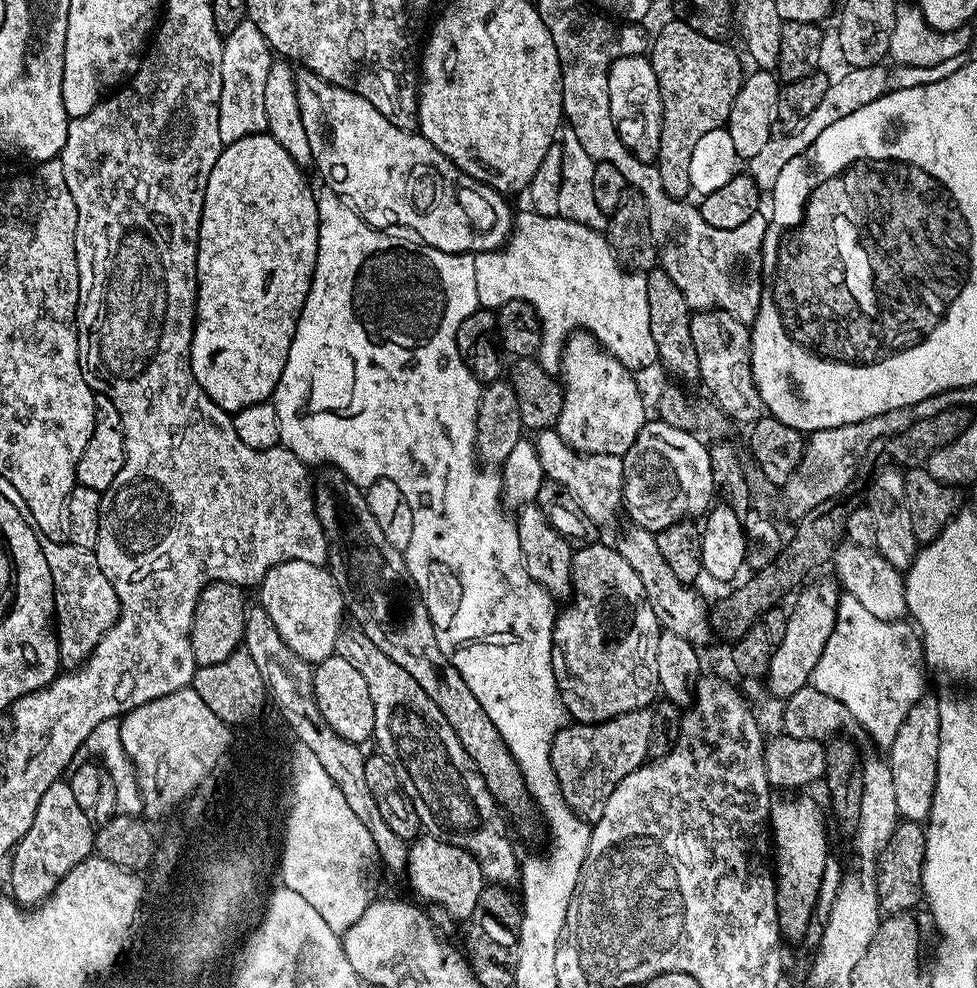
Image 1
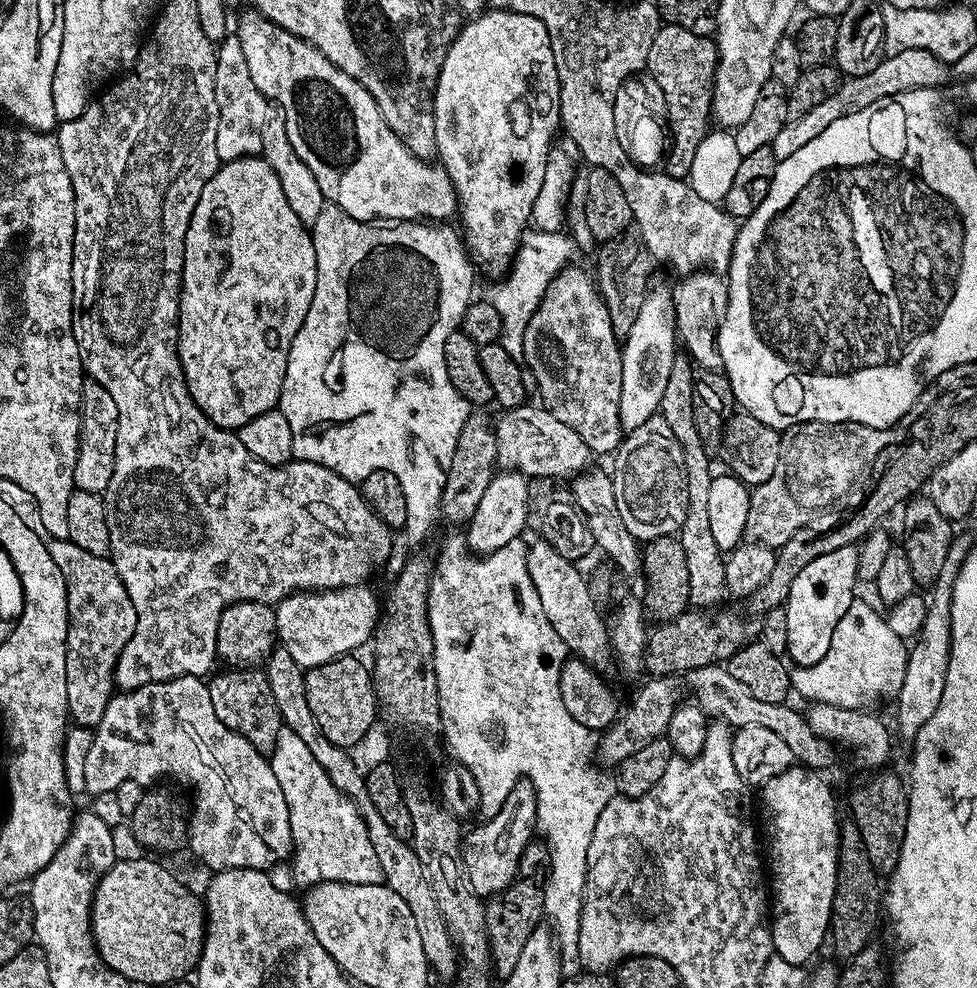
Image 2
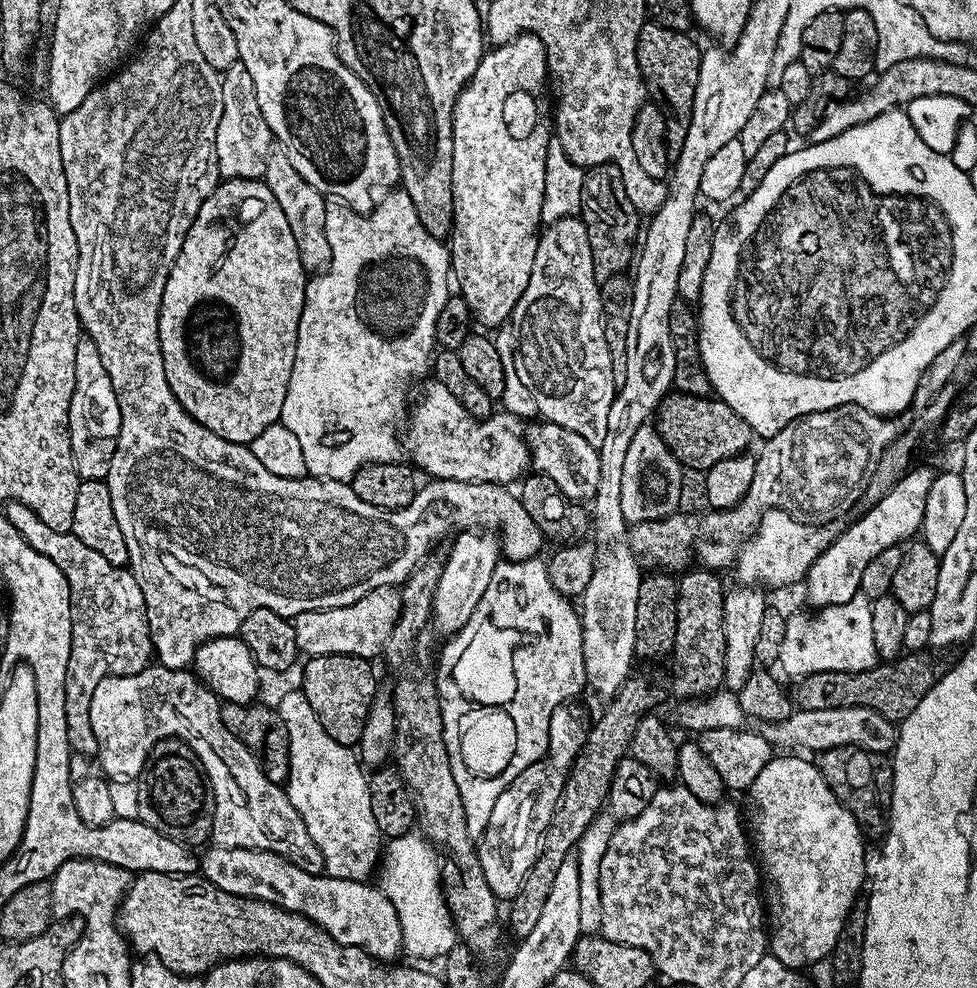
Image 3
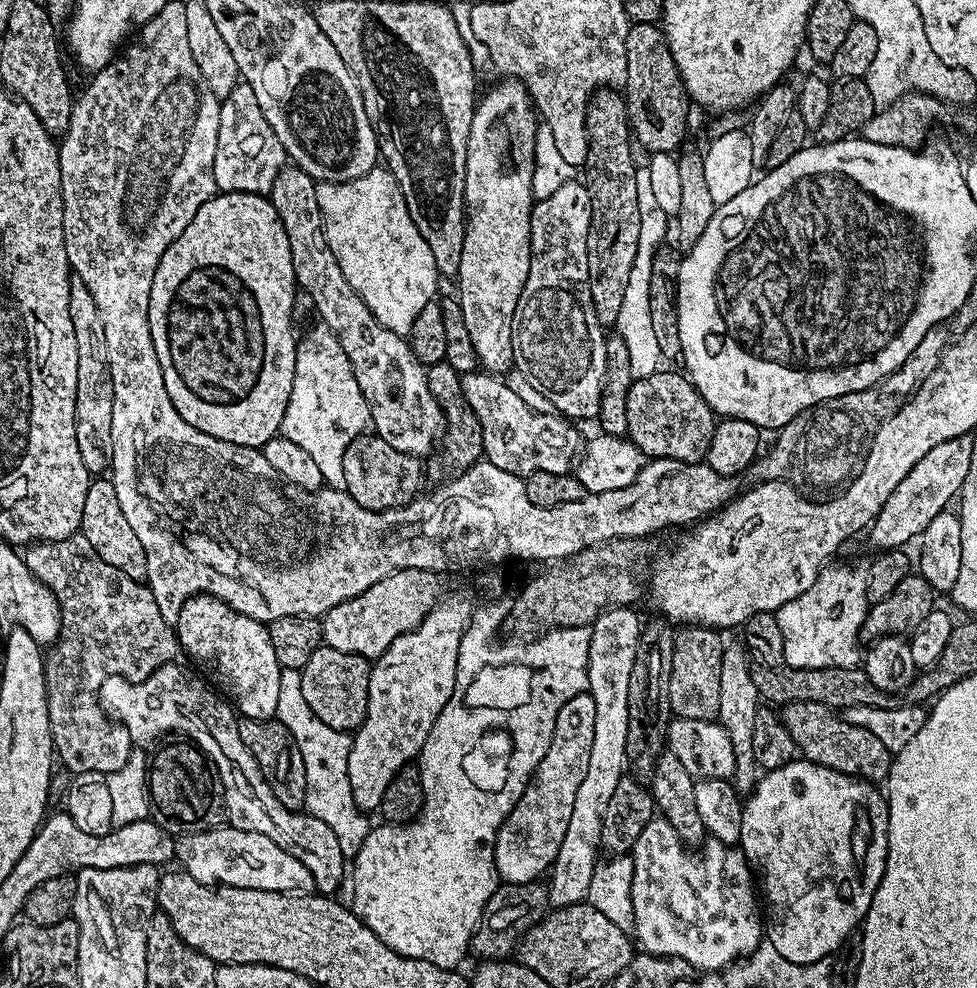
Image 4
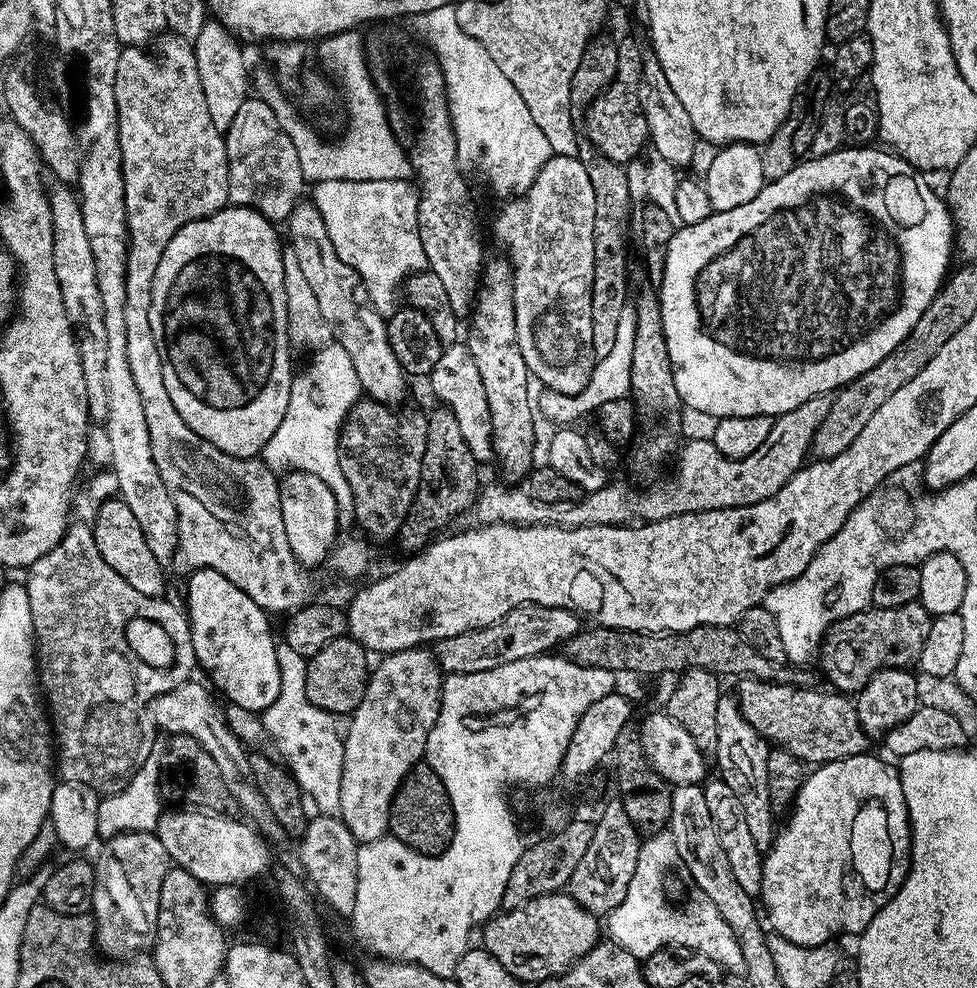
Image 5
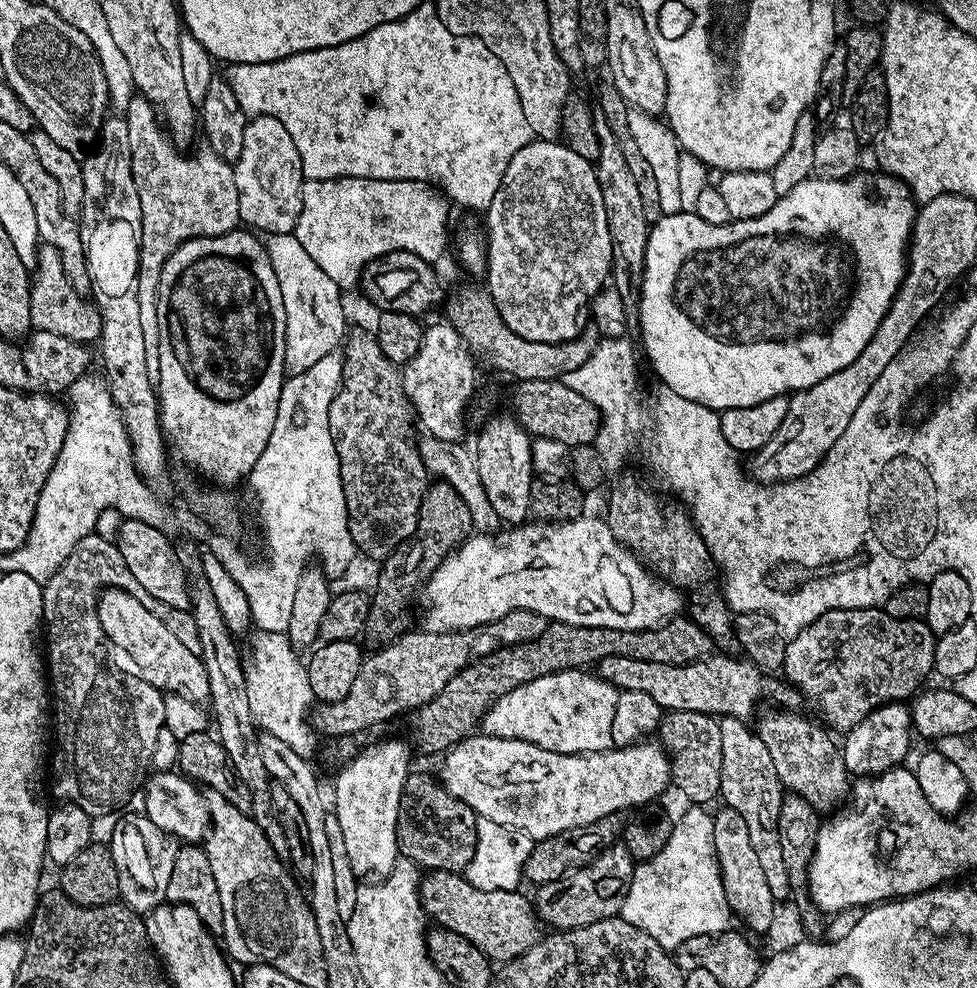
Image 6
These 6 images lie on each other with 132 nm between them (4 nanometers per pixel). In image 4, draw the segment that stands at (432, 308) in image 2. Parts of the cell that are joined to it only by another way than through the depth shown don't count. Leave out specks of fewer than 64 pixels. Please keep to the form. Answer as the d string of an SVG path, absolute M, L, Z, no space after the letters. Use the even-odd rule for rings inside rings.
M387 167L372 168L362 178L354 178L350 182L331 184L325 180L316 186L318 206L324 219L324 237L350 286L366 302L366 306L378 318L386 330L407 337L414 326L414 318L427 304L433 303L436 296L436 280L438 273L434 254L430 254L430 246L426 246L426 238L418 234L418 226L414 226L414 218L410 218L410 210L406 210L406 198ZM317 324L297 341L294 386L290 390L290 402L279 435L290 442L298 442L298 446L314 458L327 487L343 489L342 458L346 446L365 435L369 424L368 403L362 390L358 390L358 382L342 344L328 327Z

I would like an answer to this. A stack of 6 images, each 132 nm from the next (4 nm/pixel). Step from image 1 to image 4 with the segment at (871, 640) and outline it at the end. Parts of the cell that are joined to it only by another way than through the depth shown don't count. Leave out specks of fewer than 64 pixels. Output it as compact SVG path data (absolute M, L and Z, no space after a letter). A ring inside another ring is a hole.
M840 564L837 568L825 566L814 586L806 590L806 594L798 594L786 606L775 612L778 626L782 626L784 639L784 664L790 668L854 668L861 663L862 648L856 645L856 639L861 639L862 622L868 617L869 602L867 600L867 576L863 567L847 568Z

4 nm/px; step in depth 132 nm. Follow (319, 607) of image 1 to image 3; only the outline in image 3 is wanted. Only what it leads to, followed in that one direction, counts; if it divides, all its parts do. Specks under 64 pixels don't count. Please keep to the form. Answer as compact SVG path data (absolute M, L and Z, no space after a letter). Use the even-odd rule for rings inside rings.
M378 586L358 602L341 608L325 608L323 612L303 612L294 617L296 641L305 657L362 656L373 658L385 651L392 627L400 617L400 593L395 587Z

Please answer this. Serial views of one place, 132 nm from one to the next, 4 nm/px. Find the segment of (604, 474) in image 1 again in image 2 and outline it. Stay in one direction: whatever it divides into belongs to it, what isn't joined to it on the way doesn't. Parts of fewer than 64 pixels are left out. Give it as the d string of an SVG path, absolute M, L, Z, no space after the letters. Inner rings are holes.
M525 402L518 408L501 411L494 420L496 441L498 442L497 461L505 469L521 472L524 476L535 478L550 476L553 478L575 477L589 467L590 453L586 442L566 426L566 422L558 422L554 414L550 414L543 406L531 408Z

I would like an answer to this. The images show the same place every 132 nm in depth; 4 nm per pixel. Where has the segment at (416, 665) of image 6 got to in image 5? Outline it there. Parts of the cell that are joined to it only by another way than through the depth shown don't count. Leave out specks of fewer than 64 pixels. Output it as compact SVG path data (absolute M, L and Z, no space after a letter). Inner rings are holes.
M522 604L510 610L510 614L498 618L496 624L435 641L434 655L445 673L474 674L482 670L494 670L522 658L551 653L555 644L556 647L563 645L564 641L581 630L582 620L576 612L565 608L547 608L541 604Z

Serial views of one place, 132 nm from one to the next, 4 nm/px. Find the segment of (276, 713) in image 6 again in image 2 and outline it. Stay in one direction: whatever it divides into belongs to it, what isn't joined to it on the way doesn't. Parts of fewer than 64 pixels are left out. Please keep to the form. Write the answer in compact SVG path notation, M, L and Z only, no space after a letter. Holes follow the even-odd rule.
M281 727L276 749L270 753L270 763L289 807L294 842L290 857L293 874L343 884L381 883L382 866L378 854L374 854L374 846L370 846L370 834L366 834L364 819L355 802L334 786L326 770L318 766L318 758L310 754L306 742L302 742L294 730Z

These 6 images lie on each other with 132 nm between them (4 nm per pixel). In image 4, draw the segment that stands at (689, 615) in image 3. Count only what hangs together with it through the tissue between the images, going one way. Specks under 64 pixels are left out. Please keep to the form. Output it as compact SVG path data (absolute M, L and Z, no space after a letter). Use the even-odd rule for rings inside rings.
M684 626L673 638L673 666L670 673L671 715L681 720L716 720L722 687L722 654L725 641L714 628Z

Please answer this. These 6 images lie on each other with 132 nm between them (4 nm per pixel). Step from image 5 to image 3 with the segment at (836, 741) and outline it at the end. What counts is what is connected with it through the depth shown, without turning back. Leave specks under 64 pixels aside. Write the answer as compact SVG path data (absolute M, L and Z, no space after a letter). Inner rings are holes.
M842 746L819 753L818 767L830 790L854 813L865 837L883 837L892 809L892 761L883 752Z

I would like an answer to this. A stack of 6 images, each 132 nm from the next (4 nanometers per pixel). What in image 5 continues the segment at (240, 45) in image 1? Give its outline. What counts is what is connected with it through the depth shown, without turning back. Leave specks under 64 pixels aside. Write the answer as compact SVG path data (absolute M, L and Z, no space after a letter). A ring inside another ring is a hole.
M250 98L242 102L234 122L230 122L224 141L228 155L228 204L242 208L253 208L261 212L267 220L273 222L287 221L288 215L301 203L306 187L302 174L302 166L298 158L298 150L294 146L292 137L289 136L287 127L280 123L274 110L259 98Z

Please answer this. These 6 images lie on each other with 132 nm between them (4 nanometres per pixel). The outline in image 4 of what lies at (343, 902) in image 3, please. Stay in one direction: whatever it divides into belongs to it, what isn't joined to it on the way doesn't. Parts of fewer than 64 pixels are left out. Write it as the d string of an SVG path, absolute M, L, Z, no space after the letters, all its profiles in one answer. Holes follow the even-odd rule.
M231 826L211 828L205 832L189 832L176 840L175 859L180 860L179 867L191 874L199 884L223 886L226 888L249 888L250 890L270 890L271 892L290 892L304 894L315 889L314 878L310 871L276 841L250 830L238 830Z

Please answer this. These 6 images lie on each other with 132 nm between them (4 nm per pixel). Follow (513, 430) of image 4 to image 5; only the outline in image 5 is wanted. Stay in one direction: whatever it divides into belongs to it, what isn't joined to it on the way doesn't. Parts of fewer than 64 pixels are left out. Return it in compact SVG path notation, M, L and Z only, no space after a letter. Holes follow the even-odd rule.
M467 343L449 344L438 358L438 366L434 366L430 377L432 392L439 403L458 418L458 426L462 430L462 438L466 438L466 446L470 446L470 454L474 454L477 462L491 461L492 451L492 419L490 406L486 406L486 386L482 386L482 377L478 375L478 366L474 366L474 358L470 354Z

